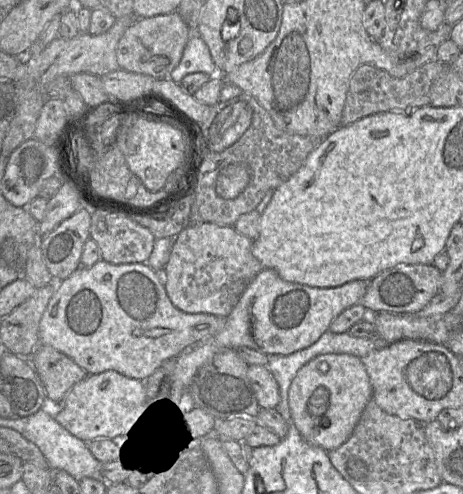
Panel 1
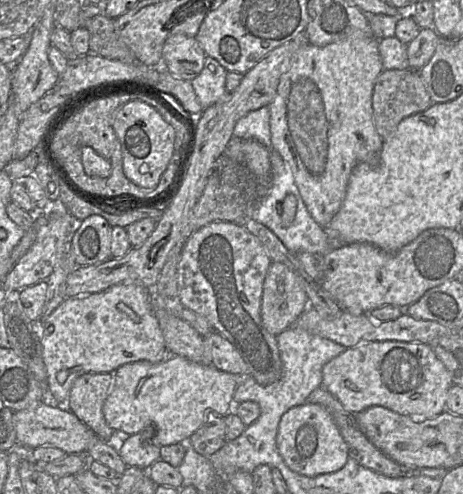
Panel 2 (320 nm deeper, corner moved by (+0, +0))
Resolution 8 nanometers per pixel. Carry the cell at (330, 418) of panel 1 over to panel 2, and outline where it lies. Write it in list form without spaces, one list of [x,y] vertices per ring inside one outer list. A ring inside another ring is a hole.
[[[305,403],[283,414],[276,444],[287,466],[296,473],[314,477],[342,469],[349,459],[348,447],[327,410],[314,403]]]

